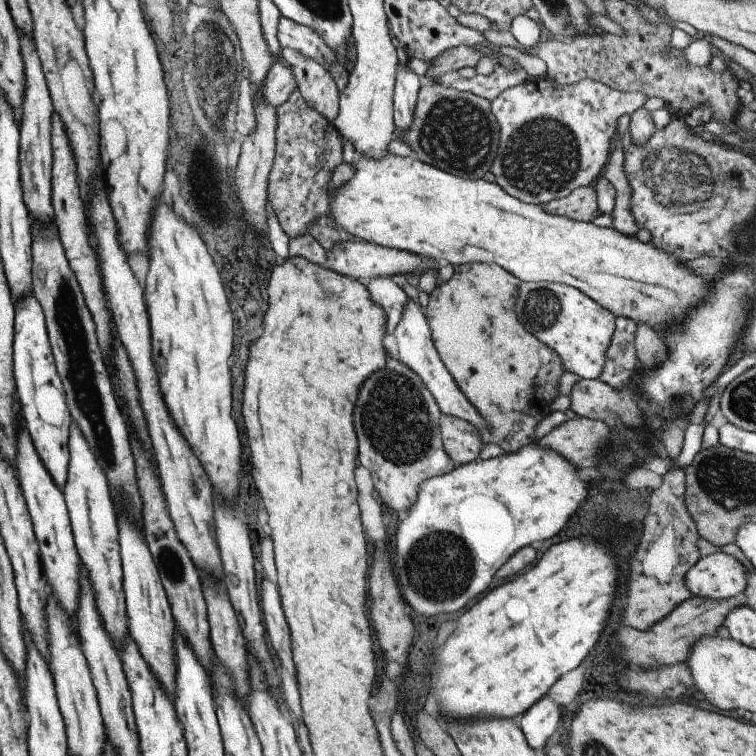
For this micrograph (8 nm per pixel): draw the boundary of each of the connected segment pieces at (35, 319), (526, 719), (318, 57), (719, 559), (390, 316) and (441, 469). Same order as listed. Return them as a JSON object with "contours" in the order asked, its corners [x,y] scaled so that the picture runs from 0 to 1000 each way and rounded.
{"contours":[[[[44,386],[32,392],[32,397],[21,397],[17,402],[19,503],[21,503],[21,517],[24,529],[26,529],[30,558],[58,619],[69,630],[71,640],[83,649],[87,635],[90,635],[90,614],[93,614],[90,577],[93,577],[97,553],[90,540],[82,503],[73,483],[56,403],[48,397]]],[[[721,919],[692,944],[687,960],[701,989],[712,992],[722,987],[725,976],[743,956],[746,937]]],[[[372,21],[365,48],[372,63],[389,65],[407,79],[423,82],[431,93],[437,93],[440,83],[450,83],[444,69],[439,69],[439,63],[426,53],[423,42],[418,42],[415,37]]],[[[958,730],[926,737],[907,759],[907,778],[915,790],[955,794],[984,786],[989,754],[974,737]]],[[[517,366],[487,369],[483,380],[489,386],[492,399],[511,413],[511,443],[515,447],[532,423],[532,413],[541,393]]],[[[513,468],[511,484],[497,492],[481,505],[481,513],[476,513],[476,524],[468,542],[468,563],[474,569],[474,585],[476,585],[476,614],[484,616],[492,624],[492,632],[497,635],[497,648],[505,653],[505,664],[528,676],[540,675],[553,656],[556,640],[593,627],[603,618],[601,608],[587,595],[585,574],[582,571],[582,550],[586,549],[571,519],[548,489],[542,489],[537,481],[521,475]]]]}

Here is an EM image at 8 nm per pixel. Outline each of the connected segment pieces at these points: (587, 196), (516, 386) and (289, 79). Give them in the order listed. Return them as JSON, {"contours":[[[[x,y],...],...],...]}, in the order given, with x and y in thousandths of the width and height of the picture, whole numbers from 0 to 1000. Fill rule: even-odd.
{"contours":[[[[786,243],[762,249],[754,259],[730,265],[725,270],[718,270],[717,275],[733,284],[776,295],[784,295],[791,286],[798,283],[791,275],[791,257],[788,257]]],[[[656,349],[601,351],[601,362],[591,373],[577,377],[567,389],[567,403],[562,409],[571,452],[585,479],[614,524],[640,553],[640,561],[646,561],[653,577],[651,585],[659,587],[667,601],[685,598],[688,593],[712,583],[708,566],[734,545],[728,536],[741,524],[739,503],[749,493],[741,471],[688,429],[680,413],[680,399],[688,389],[688,372]]],[[[365,78],[352,103],[349,103],[349,114],[347,114],[347,130],[352,138],[357,138],[360,143],[365,143],[376,134],[384,130],[384,124],[393,116],[393,108],[386,98],[385,90],[381,90],[372,78]]]]}

